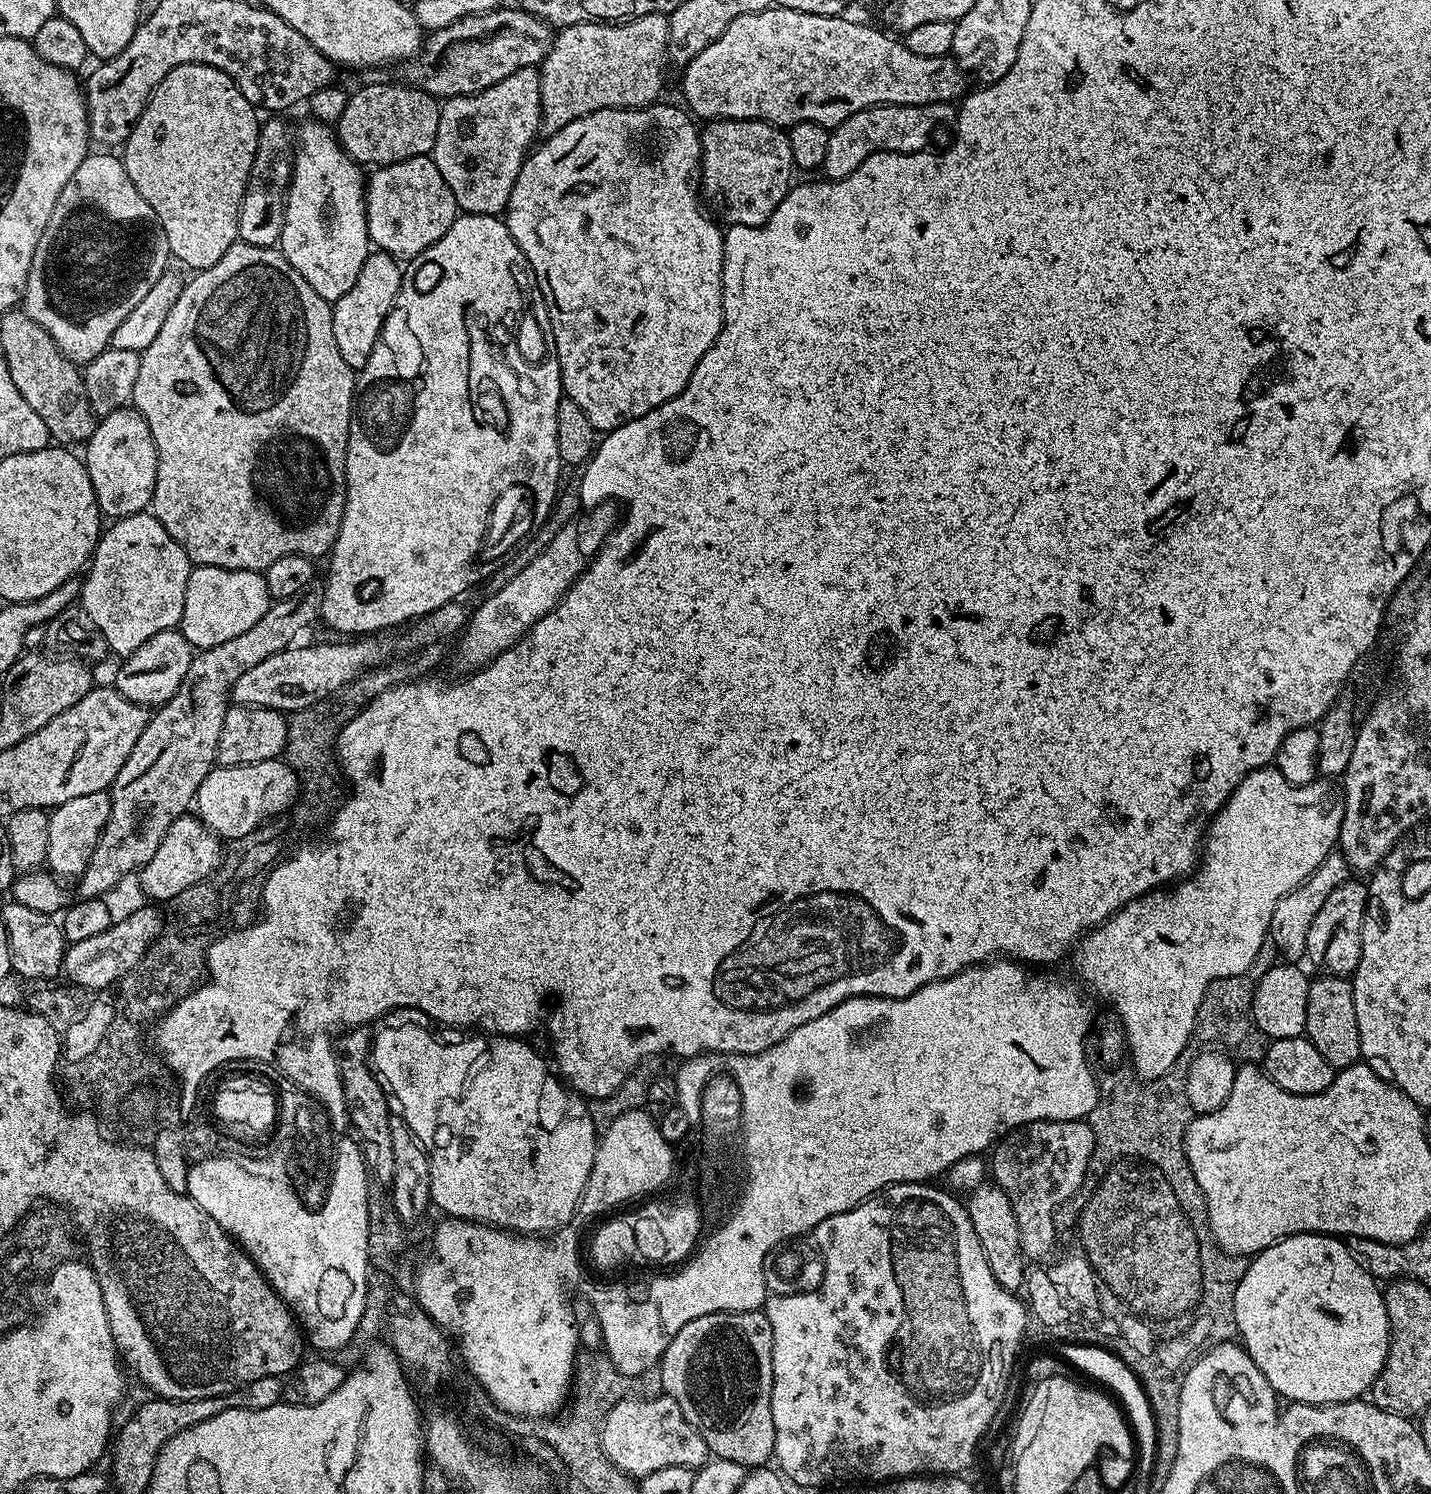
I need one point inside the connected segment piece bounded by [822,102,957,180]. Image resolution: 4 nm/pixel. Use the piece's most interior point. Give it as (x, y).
(888, 127)

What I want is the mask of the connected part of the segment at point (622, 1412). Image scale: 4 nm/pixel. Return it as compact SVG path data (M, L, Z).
M666 1395L649 1400L629 1398L618 1402L614 1410L606 1414L600 1445L606 1458L631 1478L654 1474L654 1470L666 1470L666 1466L699 1470L710 1459L702 1434L686 1422L686 1414L682 1414L678 1402Z

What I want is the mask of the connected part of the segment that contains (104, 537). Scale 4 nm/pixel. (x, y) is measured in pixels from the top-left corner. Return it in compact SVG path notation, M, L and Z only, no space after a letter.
M151 511L124 516L120 520L112 520L109 525L109 528L107 525L101 531L100 541L96 543L96 550L83 573L78 604L86 610L86 614L90 614L94 626L102 630L109 653L113 657L123 658L134 654L134 650L138 650L142 642L154 638L154 634L162 634L162 630L179 625L182 606L186 602L186 582L194 565L186 550L182 550L182 546L178 546L178 542L166 534L166 526L162 526Z

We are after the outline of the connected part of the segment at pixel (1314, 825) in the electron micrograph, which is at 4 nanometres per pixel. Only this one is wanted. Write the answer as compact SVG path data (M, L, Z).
M1275 766L1259 768L1242 782L1230 794L1230 798L1225 802L1224 807L1211 817L1206 829L1206 835L1202 841L1202 855L1198 860L1198 867L1191 878L1181 879L1163 890L1153 890L1144 896L1134 898L1126 906L1122 906L1113 916L1109 916L1103 924L1087 931L1076 941L1071 953L1070 961L1076 967L1076 972L1101 996L1104 1000L1109 1000L1116 1007L1116 1012L1120 1015L1118 1021L1122 1029L1127 1047L1130 1049L1130 1060L1134 1065L1135 1075L1141 1081L1156 1080L1160 1076L1167 1076L1173 1071L1171 1069L1180 1060L1180 1055L1184 1052L1184 1047L1188 1044L1188 1039L1192 1036L1192 1031L1198 1028L1198 1017L1200 1015L1200 1003L1204 1001L1204 995L1209 984L1214 980L1219 980L1221 976L1243 976L1252 963L1258 958L1262 946L1269 939L1272 919L1274 918L1274 906L1287 892L1293 892L1310 873L1337 847L1340 831L1342 830L1342 814L1344 813L1344 797L1341 789L1336 788L1331 779L1317 778L1308 784L1291 784L1282 778L1282 774Z

